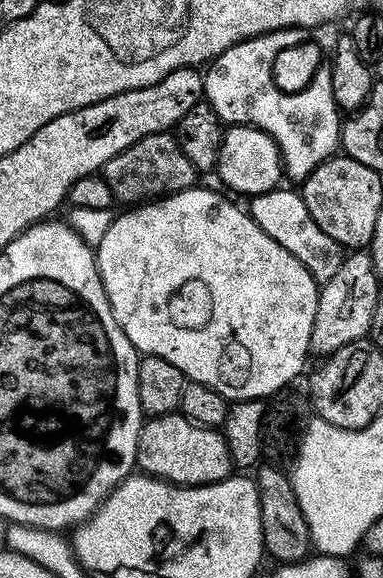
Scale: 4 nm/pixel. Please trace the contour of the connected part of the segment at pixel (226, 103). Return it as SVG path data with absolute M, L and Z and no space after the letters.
M283 27L281 31L267 31L254 39L246 39L243 43L234 43L224 53L210 60L204 71L206 89L205 102L216 109L216 113L226 125L245 125L258 127L268 133L278 146L282 155L282 166L287 180L301 181L309 177L318 166L335 154L340 147L340 112L332 97L332 77L329 66L322 66L316 77L302 91L289 95L286 91L278 90L272 77L272 65L276 53L281 47L291 47L294 43L307 42L308 31L304 27Z

